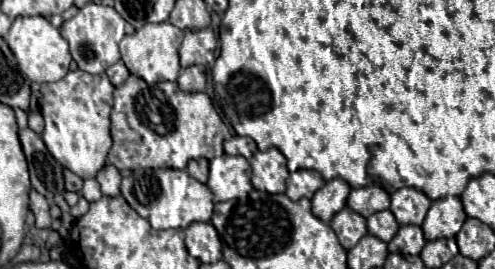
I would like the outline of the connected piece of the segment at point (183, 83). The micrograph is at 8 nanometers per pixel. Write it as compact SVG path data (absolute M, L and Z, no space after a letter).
M196 65L196 67L182 69L182 73L178 77L178 87L182 91L204 91L204 87L206 87L206 67Z

